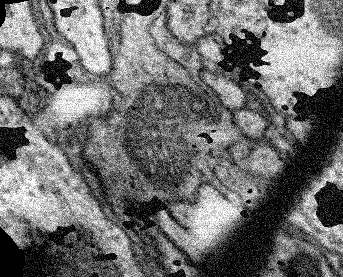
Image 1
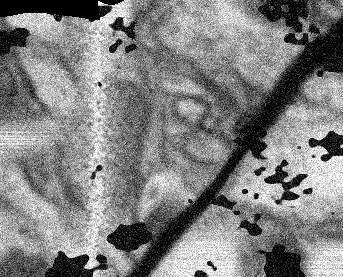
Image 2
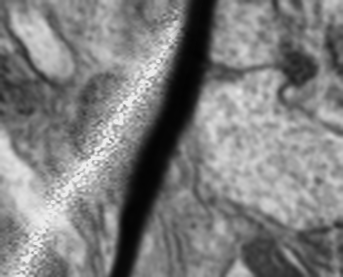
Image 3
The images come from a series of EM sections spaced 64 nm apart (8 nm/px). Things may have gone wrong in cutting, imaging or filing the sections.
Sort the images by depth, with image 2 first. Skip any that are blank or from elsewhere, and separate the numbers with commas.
2, 3, 1

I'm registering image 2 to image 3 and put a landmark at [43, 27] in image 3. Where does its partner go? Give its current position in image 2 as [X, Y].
[47, 58]

